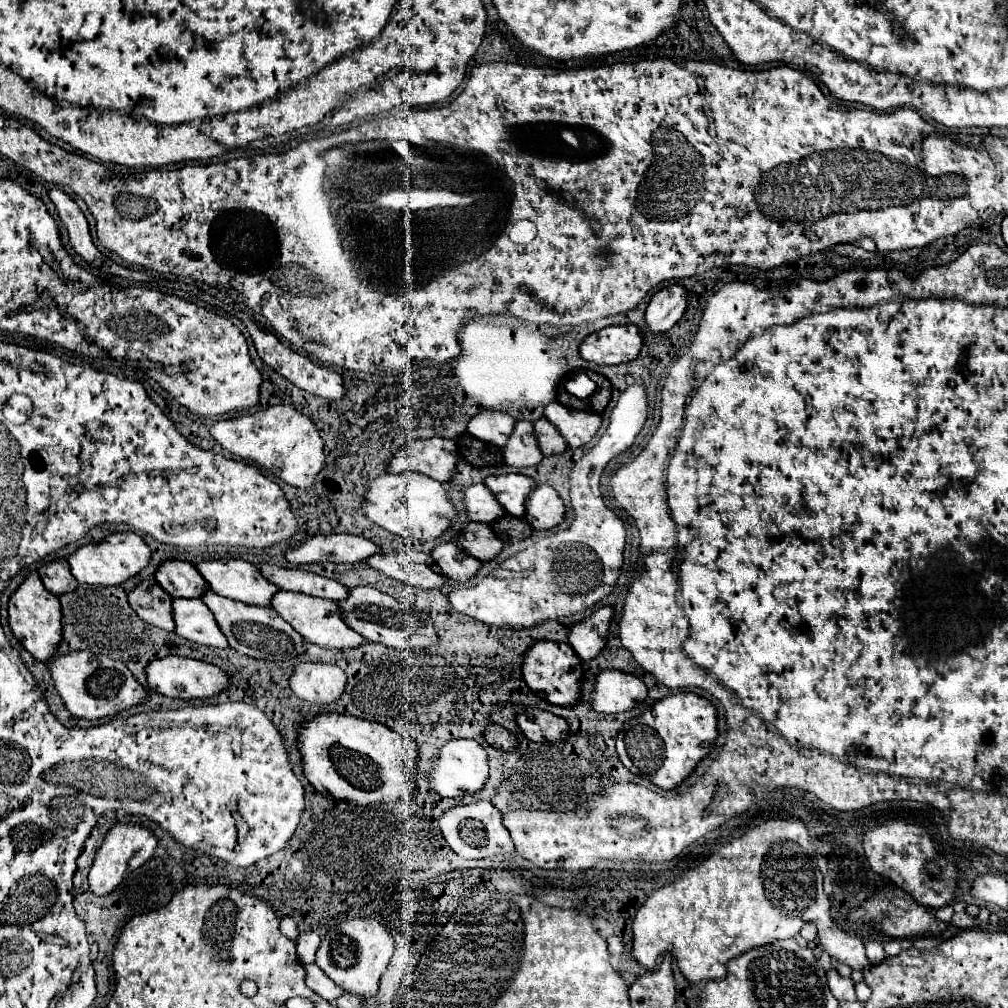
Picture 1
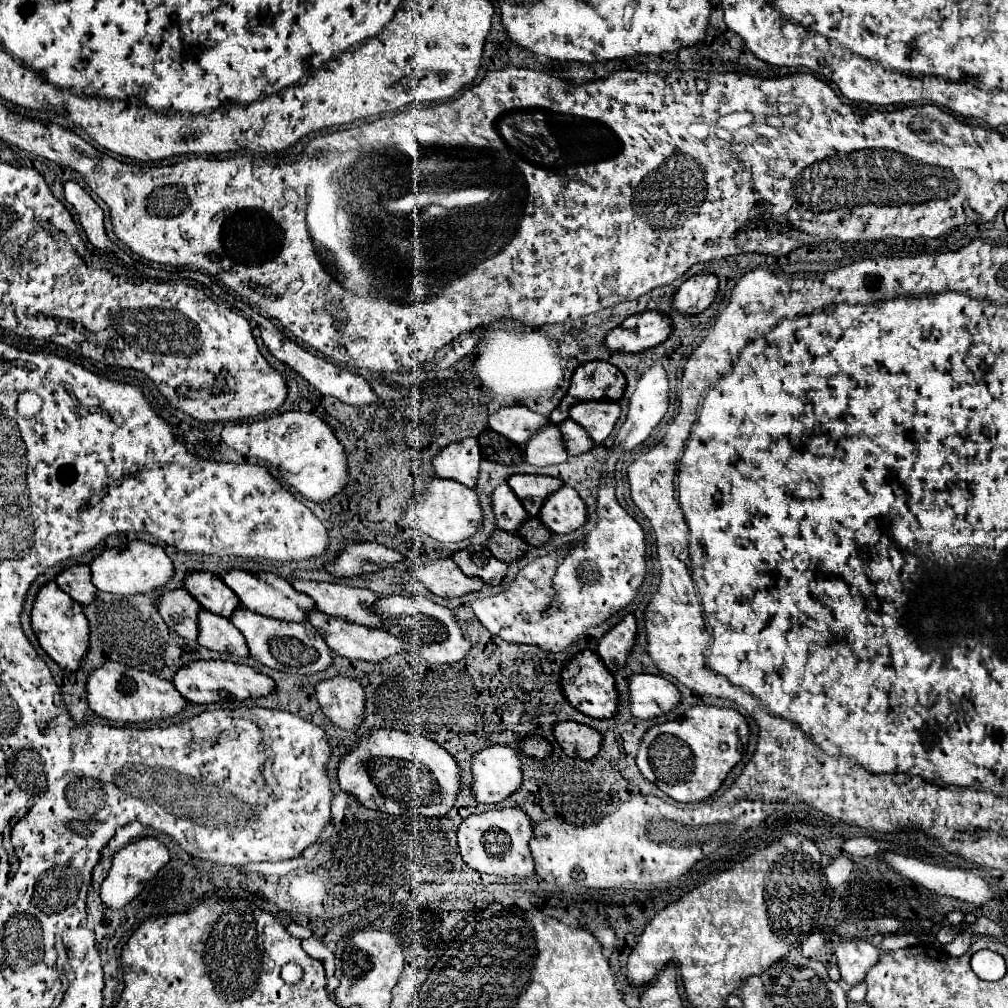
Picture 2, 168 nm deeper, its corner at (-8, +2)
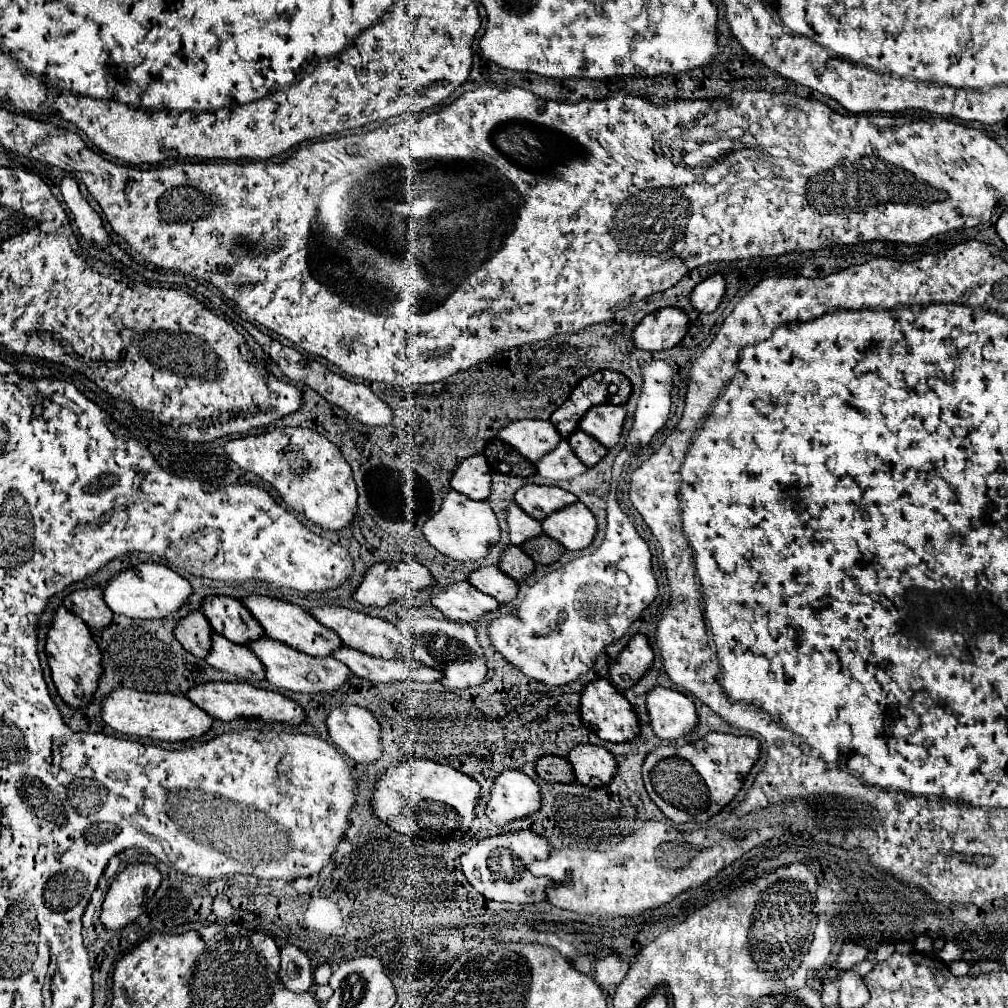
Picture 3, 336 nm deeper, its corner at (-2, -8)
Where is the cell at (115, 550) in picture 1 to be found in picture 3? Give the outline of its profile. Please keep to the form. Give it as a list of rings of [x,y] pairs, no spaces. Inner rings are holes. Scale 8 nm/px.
[[[141,563],[133,569],[125,569],[111,577],[103,593],[109,609],[117,615],[125,615],[131,619],[163,619],[179,611],[189,601],[193,589],[189,581],[173,569],[157,563]]]

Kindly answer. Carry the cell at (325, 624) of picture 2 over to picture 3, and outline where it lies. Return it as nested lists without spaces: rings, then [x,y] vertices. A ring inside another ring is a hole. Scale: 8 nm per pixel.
[[[341,647],[333,657],[345,663],[353,675],[365,677],[377,683],[395,683],[395,681],[419,681],[433,683],[441,681],[443,673],[421,665],[419,661],[381,661],[377,657],[365,657],[365,653],[357,653],[355,649]]]

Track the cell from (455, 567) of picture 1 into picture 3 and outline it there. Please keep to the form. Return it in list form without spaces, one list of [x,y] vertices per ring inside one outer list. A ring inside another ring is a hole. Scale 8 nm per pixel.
[[[481,567],[471,573],[469,583],[479,591],[495,597],[501,605],[511,603],[517,597],[519,585],[509,575],[505,575],[499,567]]]

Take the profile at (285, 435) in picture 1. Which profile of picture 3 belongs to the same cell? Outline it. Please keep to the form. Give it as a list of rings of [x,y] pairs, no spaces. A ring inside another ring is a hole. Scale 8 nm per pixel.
[[[283,427],[229,441],[225,451],[241,469],[251,471],[263,481],[271,483],[281,499],[307,521],[327,531],[341,531],[353,521],[359,495],[351,467],[343,459],[341,451],[323,435],[311,429]]]

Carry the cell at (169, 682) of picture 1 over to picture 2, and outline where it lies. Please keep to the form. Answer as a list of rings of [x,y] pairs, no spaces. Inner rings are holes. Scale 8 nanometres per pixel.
[[[191,661],[183,665],[175,675],[173,675],[175,689],[191,703],[219,703],[219,701],[243,701],[243,699],[259,699],[263,695],[269,695],[275,689],[275,683],[255,671],[249,665],[239,665],[233,661]]]

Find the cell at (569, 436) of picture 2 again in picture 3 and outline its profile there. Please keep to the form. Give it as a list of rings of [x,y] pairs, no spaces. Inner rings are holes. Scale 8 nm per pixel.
[[[577,429],[571,437],[571,447],[573,451],[577,453],[577,457],[587,465],[587,467],[593,467],[597,465],[605,455],[607,455],[607,447],[603,447],[597,439],[593,439],[591,435],[587,433],[581,433],[581,429]]]

